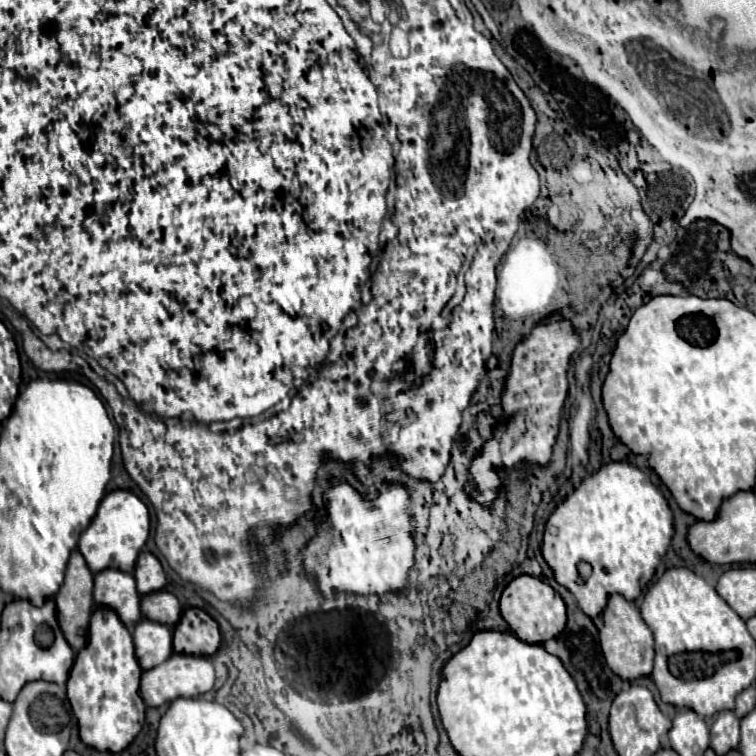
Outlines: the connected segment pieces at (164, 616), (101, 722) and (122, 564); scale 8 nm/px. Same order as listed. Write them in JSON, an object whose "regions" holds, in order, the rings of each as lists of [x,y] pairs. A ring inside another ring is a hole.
{"regions":[[[[164,589],[162,593],[150,593],[150,597],[142,597],[142,617],[150,621],[158,621],[172,627],[178,623],[180,613],[182,607],[178,599]]],[[[96,607],[90,619],[86,645],[78,651],[68,673],[68,701],[78,719],[80,739],[98,751],[122,751],[140,733],[146,705],[138,693],[142,669],[134,657],[132,635],[120,617],[106,607]]],[[[116,489],[106,493],[106,497],[102,499],[102,505],[98,505],[98,513],[90,521],[88,529],[82,531],[78,549],[84,555],[92,573],[98,573],[108,567],[132,573],[138,551],[148,539],[148,531],[150,531],[150,513],[146,505],[134,493]]]]}

